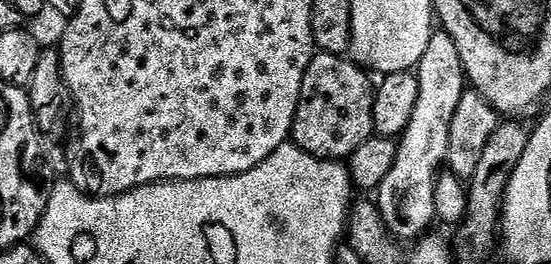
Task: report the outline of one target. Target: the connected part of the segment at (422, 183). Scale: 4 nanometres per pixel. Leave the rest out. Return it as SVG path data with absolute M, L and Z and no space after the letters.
M433 31L426 52L414 71L418 78L418 103L414 105L410 126L406 126L406 130L398 138L394 166L390 166L390 174L382 178L382 186L374 196L374 203L382 214L382 222L400 242L421 239L436 220L436 177L440 175L448 159L450 122L454 120L454 110L458 108L458 102L462 100L462 94L466 90L462 58L458 54L454 38L450 38L446 31Z

